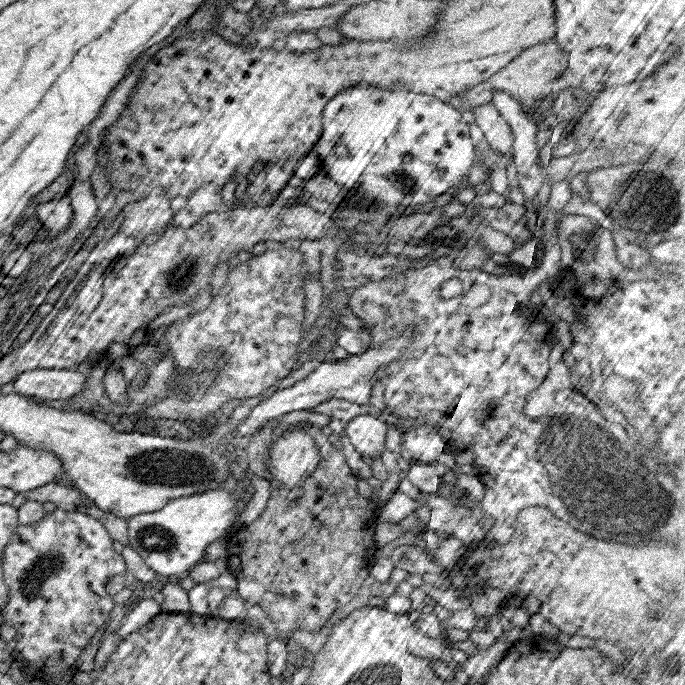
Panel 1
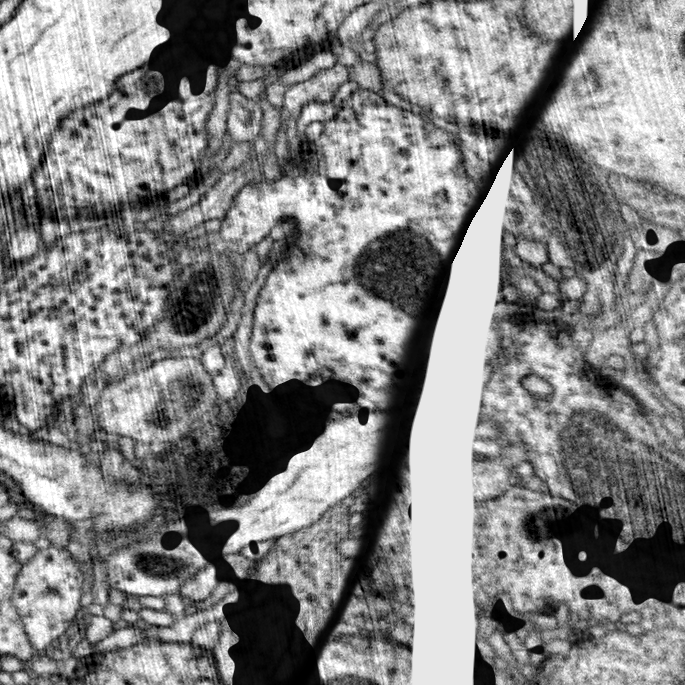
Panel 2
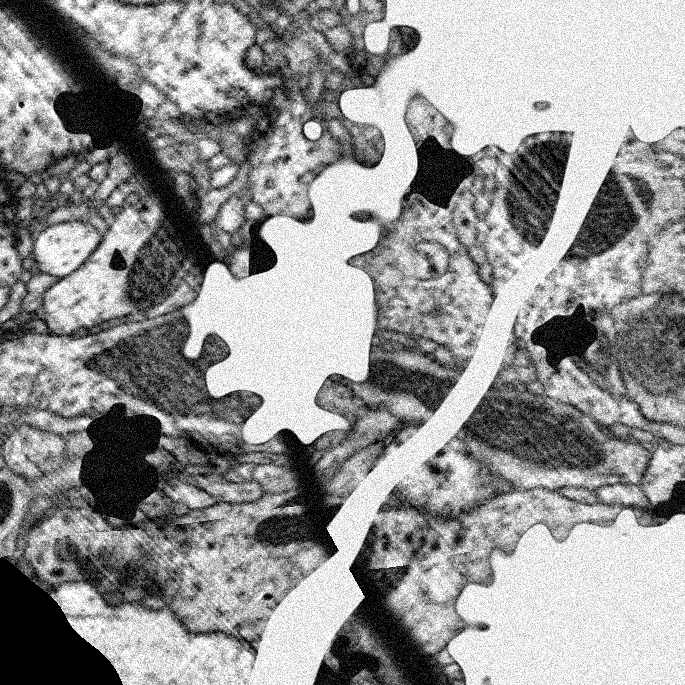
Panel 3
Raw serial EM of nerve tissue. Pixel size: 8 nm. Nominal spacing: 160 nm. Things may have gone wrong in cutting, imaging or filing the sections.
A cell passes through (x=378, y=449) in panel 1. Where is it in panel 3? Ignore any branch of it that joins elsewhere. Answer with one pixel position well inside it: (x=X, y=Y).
(x=241, y=270)

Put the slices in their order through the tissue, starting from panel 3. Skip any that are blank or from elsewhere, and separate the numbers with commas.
3, 1, 2

